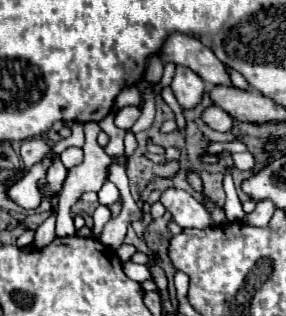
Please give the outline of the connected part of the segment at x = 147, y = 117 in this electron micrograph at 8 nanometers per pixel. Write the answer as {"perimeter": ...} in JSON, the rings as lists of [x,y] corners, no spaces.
{"perimeter":[[[148,83],[143,94],[144,106],[142,108],[142,114],[132,127],[133,133],[148,130],[154,121],[154,117],[156,114],[156,96],[152,88],[153,84]]]}

